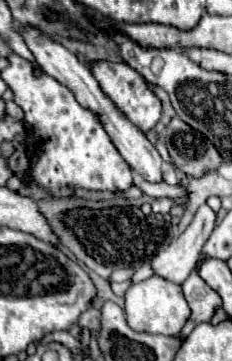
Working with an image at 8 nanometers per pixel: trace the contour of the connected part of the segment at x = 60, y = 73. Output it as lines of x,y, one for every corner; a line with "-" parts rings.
24,29
24,41
28,45
28,49
34,53
36,57
36,63
42,67
42,71
50,77
54,77
58,83
62,83
64,87
68,87
76,101
92,111
92,115
104,125
110,141
114,143
114,147
118,149
118,153
124,157
124,161
138,173
142,175
146,181
150,183
158,183
162,179
160,175
160,167
162,167
162,157
158,155
158,151
154,149
154,145
146,139
146,135
134,125
130,123
124,113
112,103
110,97
106,97
106,93
102,91
102,87
98,85
98,81
94,79
92,71
82,63
78,61
78,57
74,57
74,53
70,53
66,47
62,47
60,43
54,43
50,37
46,37
44,33
40,33
38,29

